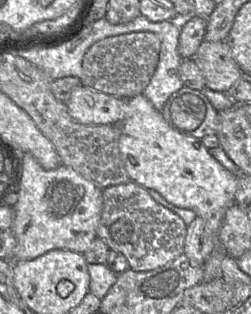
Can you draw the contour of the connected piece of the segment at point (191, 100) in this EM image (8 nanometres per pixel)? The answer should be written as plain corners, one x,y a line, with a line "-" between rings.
183,87
173,93
159,111
176,130
202,139
216,135
218,111
200,91

